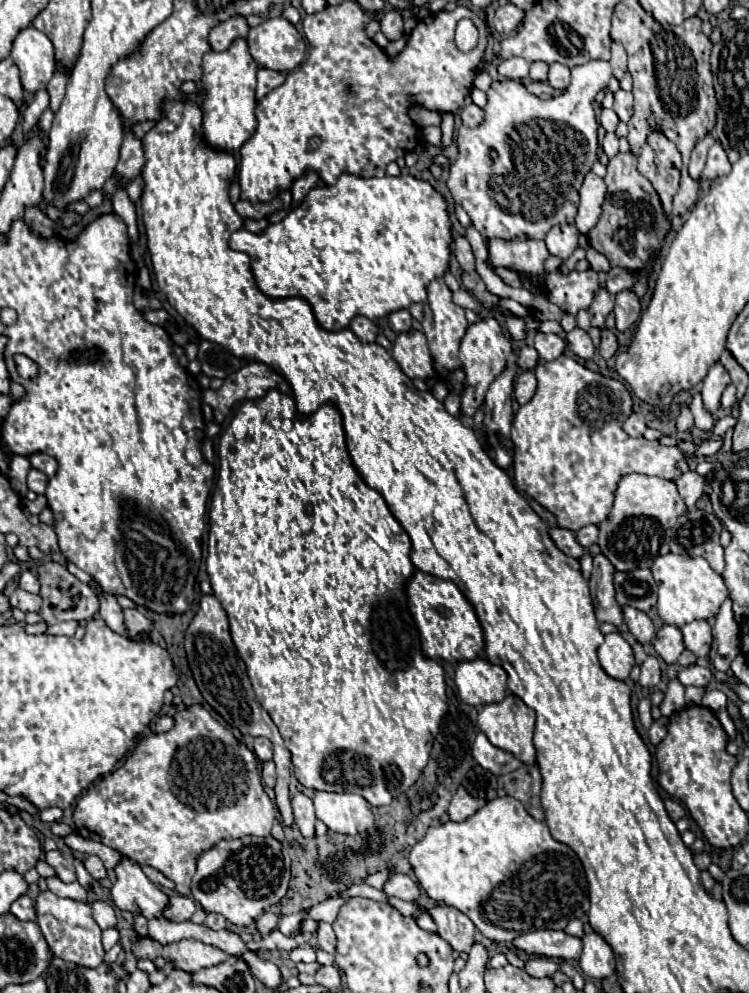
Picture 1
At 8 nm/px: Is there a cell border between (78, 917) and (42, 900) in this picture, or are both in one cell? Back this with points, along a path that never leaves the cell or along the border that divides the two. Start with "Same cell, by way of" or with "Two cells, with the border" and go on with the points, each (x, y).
Same cell, by way of (59, 911)

